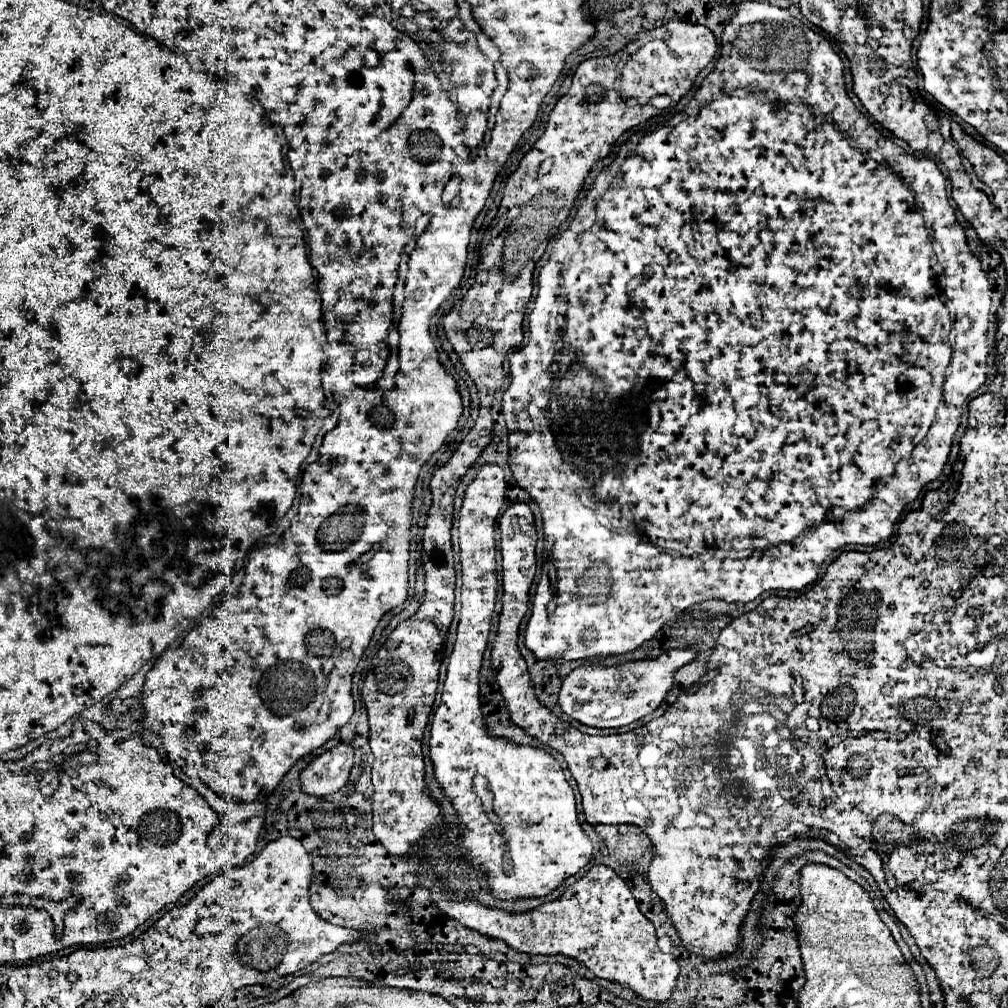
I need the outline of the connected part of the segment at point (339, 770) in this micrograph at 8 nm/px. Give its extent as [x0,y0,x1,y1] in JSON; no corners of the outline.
[300,743,354,797]

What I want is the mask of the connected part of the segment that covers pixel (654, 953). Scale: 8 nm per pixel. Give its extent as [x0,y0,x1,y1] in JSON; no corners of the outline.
[418,865,680,1003]

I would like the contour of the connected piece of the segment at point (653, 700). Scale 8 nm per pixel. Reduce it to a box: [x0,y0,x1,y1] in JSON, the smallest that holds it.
[560,649,696,727]

